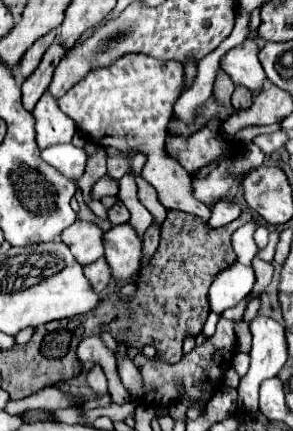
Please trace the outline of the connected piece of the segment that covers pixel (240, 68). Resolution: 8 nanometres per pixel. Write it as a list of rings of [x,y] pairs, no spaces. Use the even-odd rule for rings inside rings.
[[[244,41],[230,49],[222,61],[220,67],[232,77],[236,85],[242,85],[250,91],[260,91],[266,79],[266,73],[258,59],[258,47],[254,41]]]

